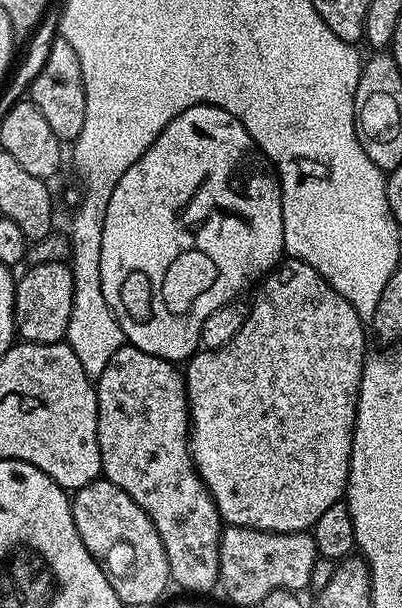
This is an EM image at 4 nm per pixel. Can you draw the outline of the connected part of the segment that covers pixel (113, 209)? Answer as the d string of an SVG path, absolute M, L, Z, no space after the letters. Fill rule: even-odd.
M197 105L176 115L176 119L172 119L172 123L160 131L152 147L148 147L148 151L144 151L144 155L140 155L140 159L136 159L136 163L132 163L124 175L120 175L120 183L116 183L116 191L112 191L112 199L108 199L108 211L104 215L104 240L100 243L100 283L104 287L104 299L108 299L108 307L112 307L129 344L165 361L185 363L199 352L202 324L237 293L244 292L250 284L253 286L261 282L283 257L282 187L278 184L275 170L238 117L218 105Z

